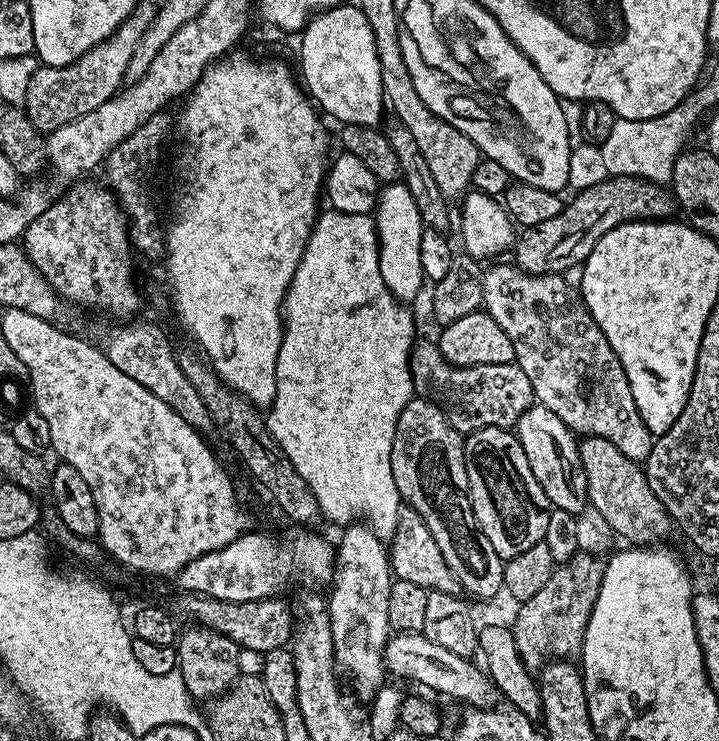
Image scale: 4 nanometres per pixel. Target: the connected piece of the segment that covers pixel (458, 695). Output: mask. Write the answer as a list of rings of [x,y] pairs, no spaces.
[[[421,632],[393,633],[384,651],[385,669],[392,675],[414,680],[420,685],[444,696],[462,700],[467,707],[490,709],[499,707],[500,691],[484,670],[469,657],[453,654],[438,643],[430,641]]]

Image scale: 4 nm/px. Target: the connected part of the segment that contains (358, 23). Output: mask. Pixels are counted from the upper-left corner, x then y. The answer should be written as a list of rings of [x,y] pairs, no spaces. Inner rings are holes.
[[[355,3],[326,8],[308,21],[300,38],[299,75],[317,109],[340,124],[377,127],[385,119],[386,101],[378,46],[366,14]]]

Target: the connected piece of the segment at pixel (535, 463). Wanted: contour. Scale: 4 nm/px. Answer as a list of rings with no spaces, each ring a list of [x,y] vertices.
[[[536,402],[522,414],[514,431],[520,439],[522,450],[526,450],[526,462],[530,462],[530,470],[534,470],[534,478],[538,478],[538,486],[542,486],[549,505],[573,513],[589,507],[586,474],[580,461],[580,445],[562,418],[558,418],[554,410],[546,410],[546,406]]]

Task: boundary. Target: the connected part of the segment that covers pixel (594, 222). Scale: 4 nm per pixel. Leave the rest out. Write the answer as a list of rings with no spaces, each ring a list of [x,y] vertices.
[[[609,176],[589,189],[577,191],[554,218],[536,228],[523,229],[514,241],[514,263],[529,276],[561,274],[584,259],[598,246],[602,234],[631,220],[667,220],[678,205],[669,189],[662,184],[640,180],[638,177]]]

